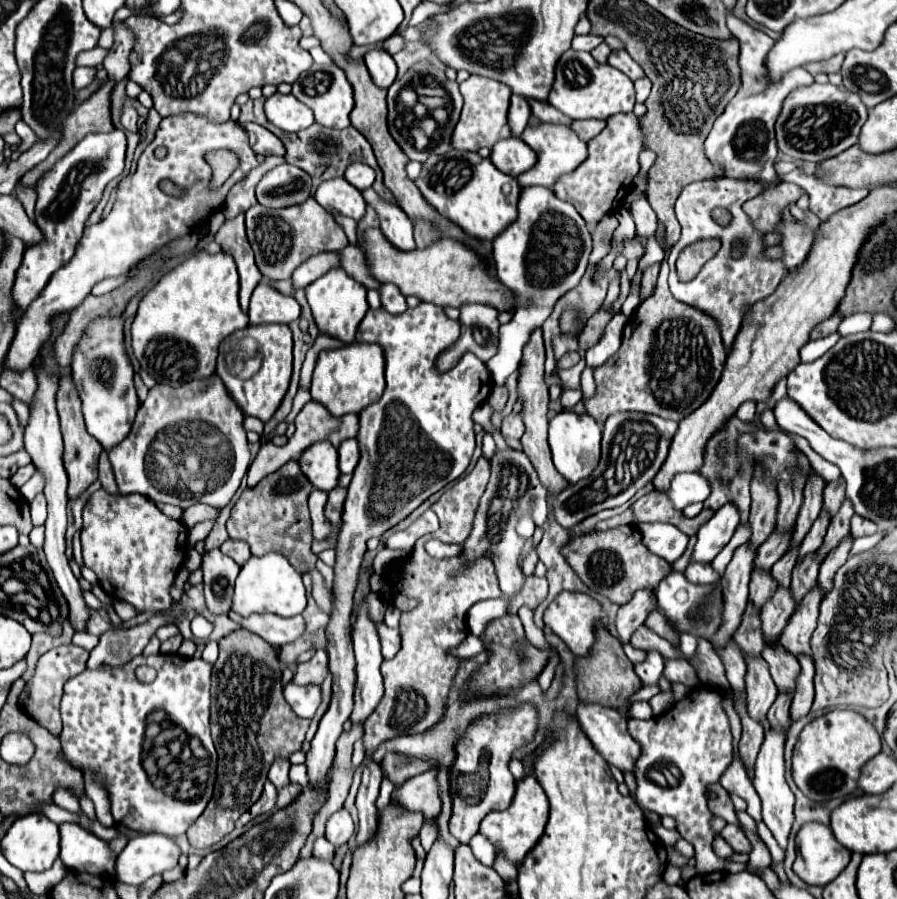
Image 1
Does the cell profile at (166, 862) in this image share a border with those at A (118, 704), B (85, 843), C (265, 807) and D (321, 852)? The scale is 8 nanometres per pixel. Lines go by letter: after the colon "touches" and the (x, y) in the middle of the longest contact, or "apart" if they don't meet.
A: touches (152, 832)
B: touches (114, 866)
C: apart
D: apart

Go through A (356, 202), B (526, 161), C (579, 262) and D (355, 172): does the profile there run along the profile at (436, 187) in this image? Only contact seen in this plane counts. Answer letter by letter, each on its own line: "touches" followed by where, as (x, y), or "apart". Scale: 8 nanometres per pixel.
A: apart
B: touches (501, 170)
C: touches (514, 220)
D: apart

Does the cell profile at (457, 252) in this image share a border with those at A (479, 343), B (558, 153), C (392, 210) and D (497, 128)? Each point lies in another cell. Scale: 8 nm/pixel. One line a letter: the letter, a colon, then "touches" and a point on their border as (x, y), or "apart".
A: touches (482, 303)
B: apart
C: touches (393, 244)
D: apart

